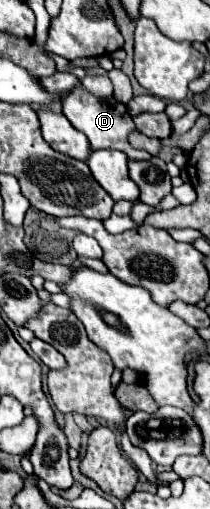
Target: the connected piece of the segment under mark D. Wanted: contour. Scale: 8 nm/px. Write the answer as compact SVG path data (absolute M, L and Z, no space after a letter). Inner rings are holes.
M81 84L73 88L75 94L69 94L61 104L63 104L63 114L67 116L67 120L79 130L83 132L89 142L91 142L91 148L93 150L123 150L127 154L127 158L133 158L133 160L147 160L151 158L149 152L145 150L137 150L129 144L127 140L127 134L131 130L135 130L135 124L127 112L127 106L125 104L119 104L115 98L97 98L93 94L89 94Z

